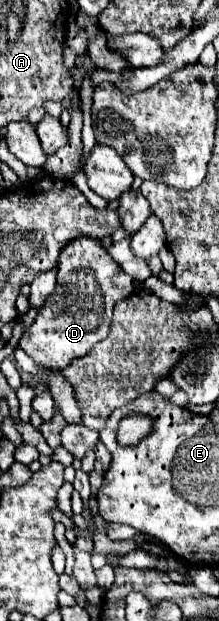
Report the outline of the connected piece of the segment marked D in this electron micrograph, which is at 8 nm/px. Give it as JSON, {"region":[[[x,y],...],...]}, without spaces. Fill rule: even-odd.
{"region":[[[74,238],[58,258],[58,284],[46,306],[38,310],[34,322],[24,330],[20,348],[46,368],[60,370],[70,364],[72,358],[80,358],[90,348],[104,340],[110,330],[112,310],[116,302],[128,298],[134,292],[134,282],[124,274],[118,264],[106,254],[94,238]]]}

